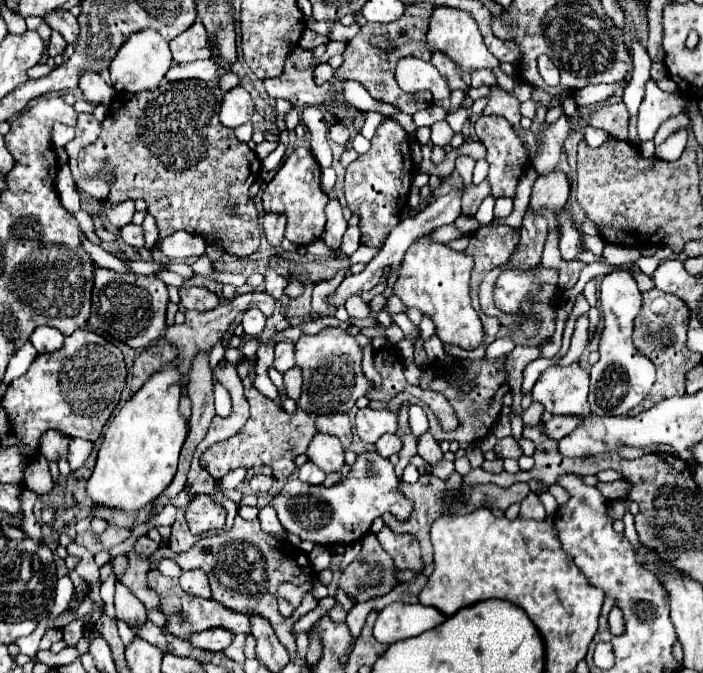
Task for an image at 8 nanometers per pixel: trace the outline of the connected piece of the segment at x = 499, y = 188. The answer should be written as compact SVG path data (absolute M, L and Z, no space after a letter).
M488 115L488 117L478 117L478 121L474 123L476 135L478 139L486 145L486 161L490 165L488 171L488 183L490 183L490 195L492 197L510 197L514 199L516 195L516 187L520 177L526 173L526 167L530 165L530 157L528 151L522 143L522 139L518 137L516 129L512 127L512 123L500 115Z

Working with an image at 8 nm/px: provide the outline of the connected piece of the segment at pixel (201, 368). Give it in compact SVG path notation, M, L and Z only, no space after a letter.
M196 359L196 363L192 363L192 383L188 385L188 395L192 399L192 415L188 419L188 439L184 441L184 447L180 453L178 473L174 481L168 485L168 489L164 491L164 495L160 495L158 507L168 503L170 497L176 497L184 489L192 455L198 443L204 439L212 417L216 415L214 397L212 397L212 371L208 365L208 359Z

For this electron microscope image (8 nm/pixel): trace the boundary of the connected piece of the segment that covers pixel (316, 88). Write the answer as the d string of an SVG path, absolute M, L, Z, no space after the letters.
M294 49L288 55L284 73L274 79L264 79L264 87L272 99L288 99L296 107L332 105L338 95L334 83L316 85L314 81L314 51Z

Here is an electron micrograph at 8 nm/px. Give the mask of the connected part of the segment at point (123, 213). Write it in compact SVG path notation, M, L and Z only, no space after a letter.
M124 201L120 203L118 207L110 207L106 205L104 207L104 213L108 217L108 221L114 225L114 227L124 227L126 223L132 221L132 215L134 215L134 201Z

